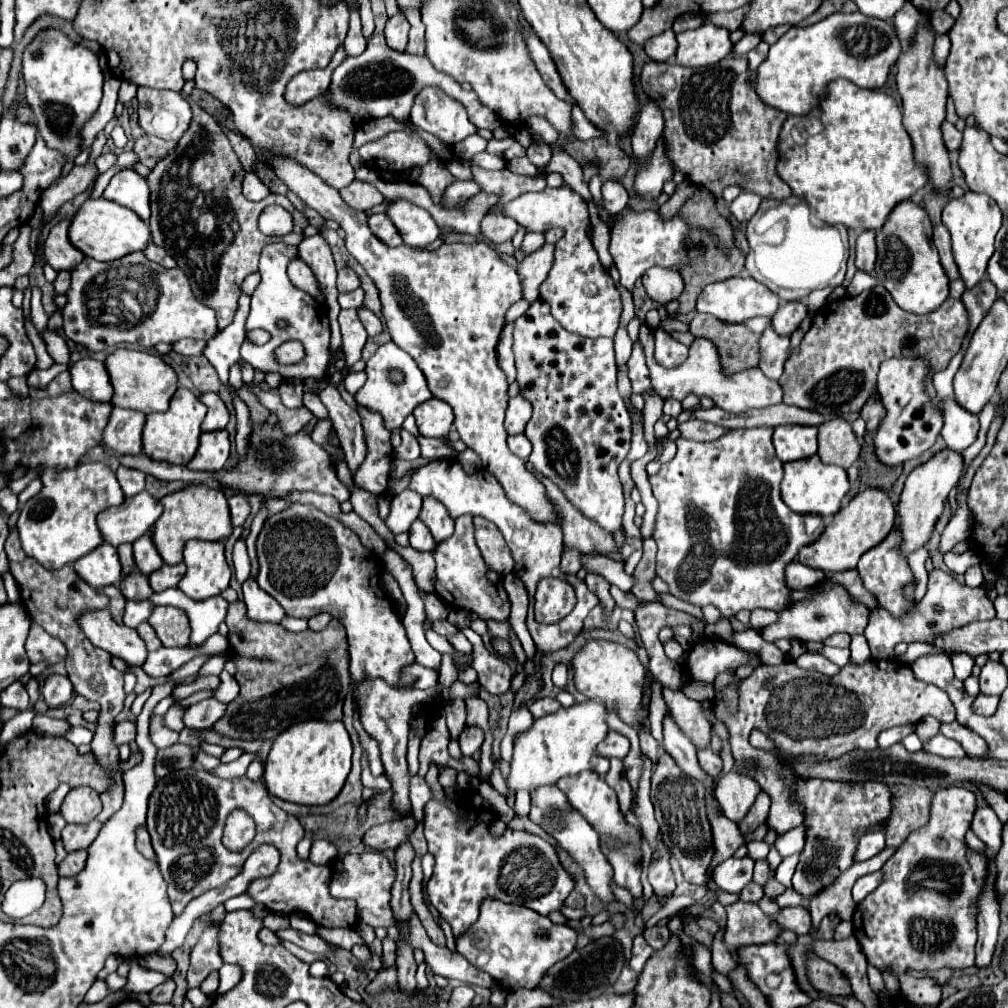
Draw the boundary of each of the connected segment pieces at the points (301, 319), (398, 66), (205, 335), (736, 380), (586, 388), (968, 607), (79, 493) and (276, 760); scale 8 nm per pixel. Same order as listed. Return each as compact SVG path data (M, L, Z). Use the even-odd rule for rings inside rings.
M272 243L266 245L260 257L260 275L262 281L256 287L254 295L252 295L252 309L246 321L246 331L250 329L264 329L268 331L272 337L266 345L258 347L252 345L248 341L244 341L240 355L244 361L248 361L254 369L262 369L262 371L278 371L282 377L292 377L292 379L324 379L326 377L326 369L328 369L328 361L330 361L330 325L328 325L328 309L326 305L318 303L314 297L310 297L306 291L296 289L292 285L292 281L288 279L286 267L290 263L290 259L296 257L296 247L292 245L284 245L284 243ZM278 319L286 319L288 327L280 329L276 323ZM286 341L300 341L304 345L306 357L300 363L292 363L292 365L282 365L276 361L276 349L286 343Z
M374 33L368 39L368 47L362 55L348 57L342 65L338 65L334 69L330 89L332 89L332 103L340 105L340 107L346 107L352 115L370 115L372 119L384 117L384 115L394 115L396 119L408 119L414 97L426 85L442 87L444 93L462 101L470 122L479 121L477 129L494 130L501 126L500 118L480 103L480 99L474 91L464 91L460 87L460 83L456 83L452 77L448 77L446 73L436 71L432 67L432 63L428 61L428 57L418 57L418 55L400 53L400 51L390 49L386 45L384 33Z
M130 253L128 257L100 263L92 257L86 257L78 267L72 269L70 289L66 291L68 303L62 307L64 333L78 345L84 345L88 351L104 351L112 349L118 343L136 343L146 349L156 347L158 343L174 343L186 337L192 339L212 339L218 331L216 313L212 307L200 303L192 289L190 281L182 269L164 269L146 259L144 253ZM128 311L136 315L136 321L128 321Z
M646 325L640 327L640 341L644 345L646 365L650 369L652 385L662 399L666 399L666 397L684 399L688 393L696 393L698 397L708 395L710 399L714 399L714 403L720 409L724 409L728 413L742 413L742 411L748 411L748 409L762 409L762 407L782 403L782 389L780 389L778 381L772 381L772 379L764 377L764 373L760 369L740 371L732 377L724 375L722 369L720 369L716 347L708 339L702 339L702 337L694 339L694 343L690 345L690 357L676 369L666 369L666 367L656 363L656 359L654 359L654 331L650 327L646 327Z
M538 299L530 309L516 319L514 327L514 355L520 383L520 393L528 397L534 407L532 421L526 425L524 435L532 443L530 461L544 473L544 477L556 481L566 497L576 505L588 519L598 521L604 529L614 533L622 525L624 497L622 483L618 479L618 465L630 451L630 415L616 387L616 363L614 345L608 337L582 337L566 331L550 313L550 305Z
M934 569L928 579L928 593L922 601L918 601L918 605L914 605L914 609L910 609L908 613L904 613L900 617L892 617L890 611L886 611L884 607L878 605L878 609L870 611L870 623L864 631L864 635L868 639L872 659L880 661L880 659L892 659L894 647L900 641L904 641L904 643L912 643L912 641L932 643L938 635L944 635L952 629L964 627L974 621L988 621L994 617L996 617L996 611L994 611L992 601L986 597L984 587L962 585L950 573Z
M80 463L74 469L64 469L60 479L54 479L52 473L52 469L44 469L40 477L42 489L36 497L26 501L18 519L18 531L22 549L30 557L46 569L60 569L104 543L96 525L96 515L108 507L120 505L124 493L116 475L104 463Z
M304 721L276 737L266 759L264 785L272 797L300 803L326 805L344 787L352 767L352 743L342 721Z

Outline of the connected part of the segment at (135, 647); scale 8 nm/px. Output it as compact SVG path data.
M88 609L76 615L76 623L92 645L108 651L114 657L122 657L126 663L140 667L146 661L146 645L136 633L126 625L118 625L108 609Z

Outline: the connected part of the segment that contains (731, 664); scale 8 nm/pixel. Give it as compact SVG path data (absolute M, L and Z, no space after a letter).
M706 639L704 645L694 645L688 659L692 679L706 683L712 683L716 679L716 673L738 669L746 663L760 665L760 659L754 651L744 651L718 639Z

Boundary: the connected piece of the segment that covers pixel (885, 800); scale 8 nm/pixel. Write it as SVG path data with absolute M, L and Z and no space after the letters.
M798 777L794 779L794 801L798 801L804 809L806 845L792 877L792 889L808 901L852 867L858 841L856 837L890 817L890 790L885 783L878 781L842 783Z

